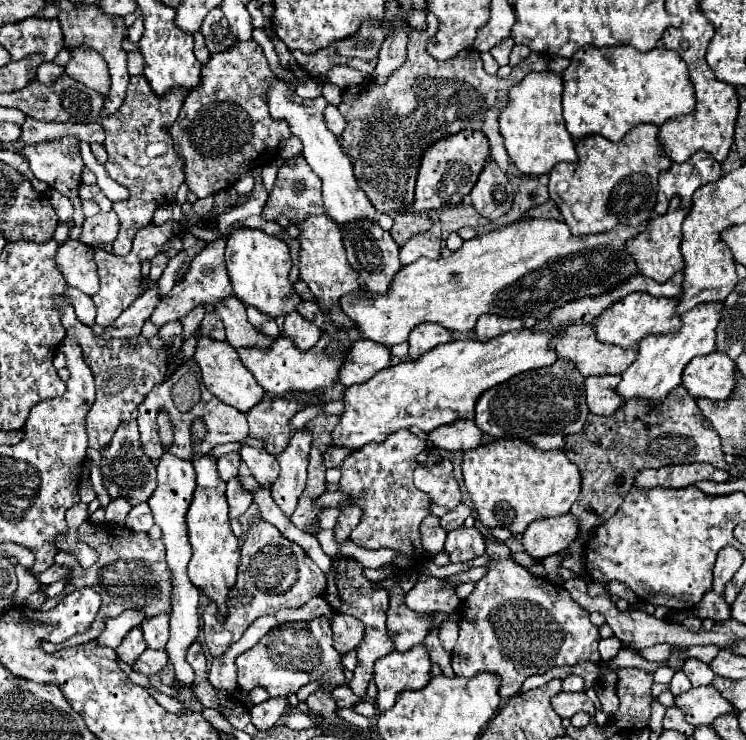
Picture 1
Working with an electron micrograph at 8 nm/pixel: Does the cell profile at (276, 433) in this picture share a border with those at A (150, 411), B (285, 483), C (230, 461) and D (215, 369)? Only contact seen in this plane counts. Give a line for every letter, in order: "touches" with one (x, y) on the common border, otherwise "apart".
A: touches (247, 424)
B: touches (287, 445)
C: apart
D: touches (254, 406)

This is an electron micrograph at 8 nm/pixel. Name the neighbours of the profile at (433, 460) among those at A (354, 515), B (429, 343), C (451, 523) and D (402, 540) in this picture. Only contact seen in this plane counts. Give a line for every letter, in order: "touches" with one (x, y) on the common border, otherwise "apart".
A: apart
B: apart
C: touches (451, 509)
D: touches (419, 489)

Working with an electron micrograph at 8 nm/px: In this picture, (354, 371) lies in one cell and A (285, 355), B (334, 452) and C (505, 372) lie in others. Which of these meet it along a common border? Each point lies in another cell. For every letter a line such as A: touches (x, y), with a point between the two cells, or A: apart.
A: touches (346, 356)
B: apart
C: touches (369, 379)

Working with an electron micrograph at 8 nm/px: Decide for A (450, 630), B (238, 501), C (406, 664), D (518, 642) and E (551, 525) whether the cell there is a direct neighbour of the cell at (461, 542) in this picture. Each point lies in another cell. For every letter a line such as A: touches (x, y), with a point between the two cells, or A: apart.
A: apart
B: apart
C: apart
D: touches (485, 545)
E: apart

